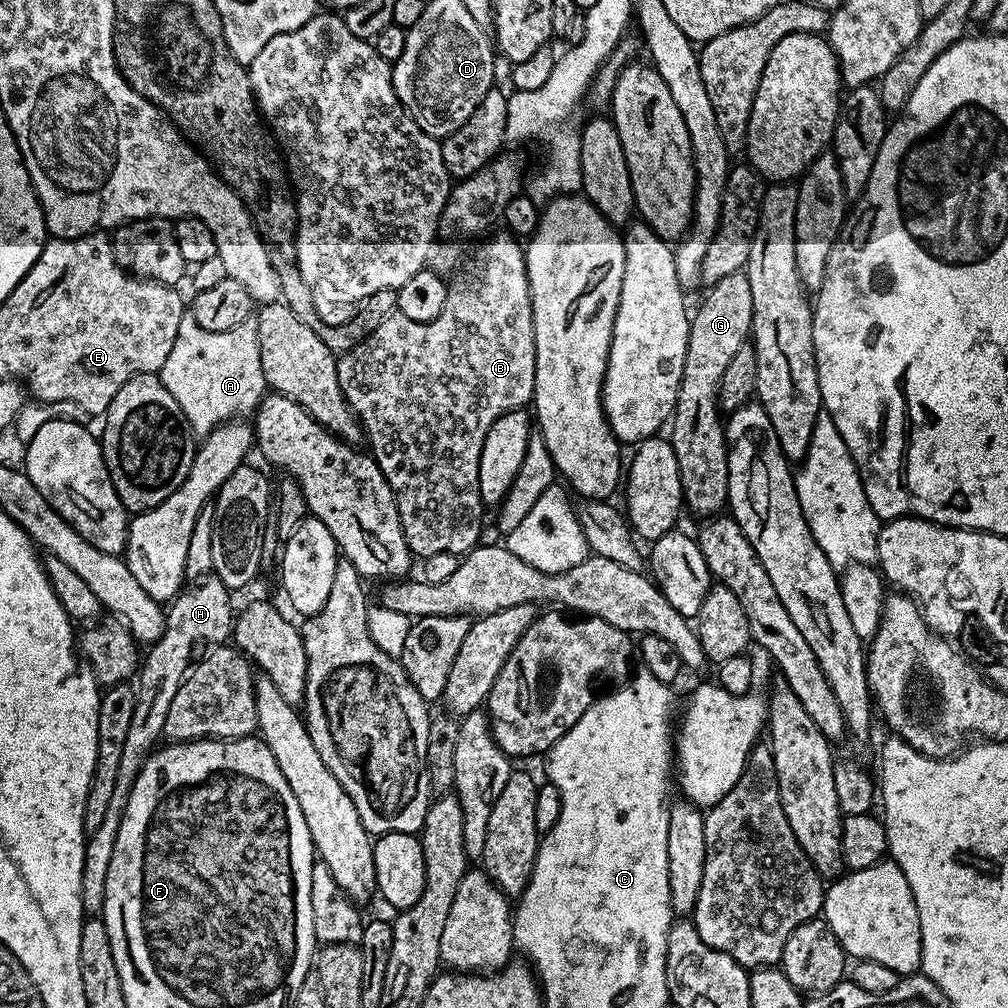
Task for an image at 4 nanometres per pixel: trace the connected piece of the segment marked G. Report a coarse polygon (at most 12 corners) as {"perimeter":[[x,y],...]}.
{"perimeter":[[743,271],[707,289],[688,326],[670,439],[683,503],[725,511],[720,379],[749,339]]}

